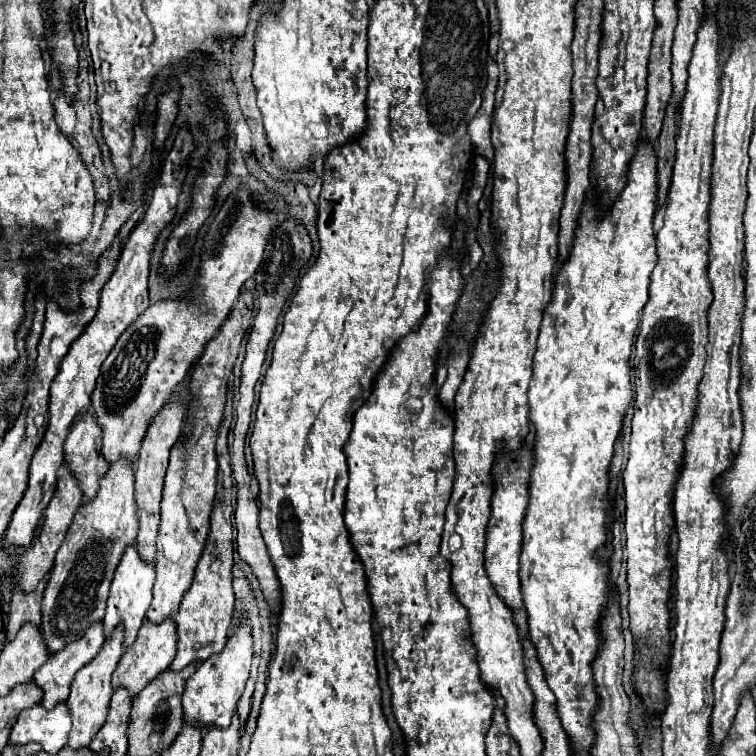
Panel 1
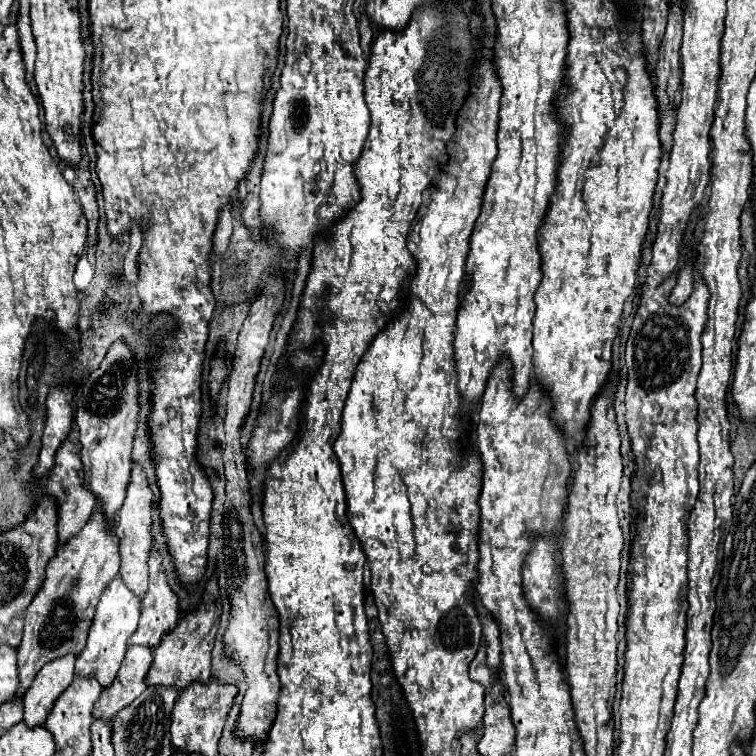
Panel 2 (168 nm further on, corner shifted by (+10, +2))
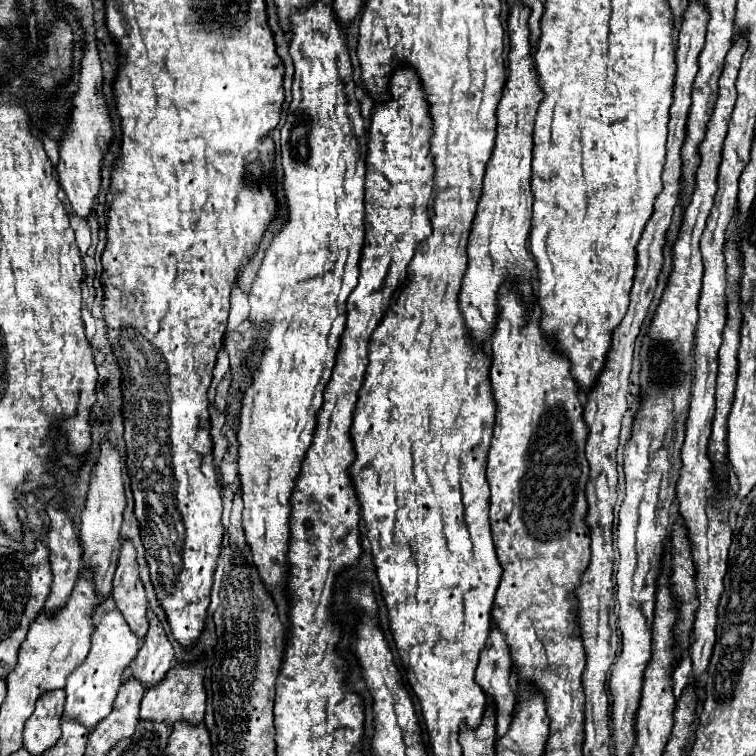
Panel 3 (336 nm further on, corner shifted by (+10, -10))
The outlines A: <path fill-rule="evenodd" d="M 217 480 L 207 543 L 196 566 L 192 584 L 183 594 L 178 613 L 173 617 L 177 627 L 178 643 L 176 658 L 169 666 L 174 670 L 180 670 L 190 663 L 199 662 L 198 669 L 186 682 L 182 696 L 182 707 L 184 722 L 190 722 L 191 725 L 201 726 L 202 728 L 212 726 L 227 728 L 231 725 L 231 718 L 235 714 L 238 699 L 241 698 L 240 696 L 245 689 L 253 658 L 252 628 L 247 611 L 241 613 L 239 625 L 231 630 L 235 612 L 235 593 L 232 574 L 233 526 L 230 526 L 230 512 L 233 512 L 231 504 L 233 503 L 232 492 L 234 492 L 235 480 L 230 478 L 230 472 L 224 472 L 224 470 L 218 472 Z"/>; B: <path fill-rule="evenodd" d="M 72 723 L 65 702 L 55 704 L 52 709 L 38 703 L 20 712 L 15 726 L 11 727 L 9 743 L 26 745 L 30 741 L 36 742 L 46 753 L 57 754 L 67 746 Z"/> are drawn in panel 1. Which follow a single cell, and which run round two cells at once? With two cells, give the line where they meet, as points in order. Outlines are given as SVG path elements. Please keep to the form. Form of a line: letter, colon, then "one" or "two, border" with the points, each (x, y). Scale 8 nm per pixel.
A: two, border (230, 629), (223, 647), (199, 663)
B: one

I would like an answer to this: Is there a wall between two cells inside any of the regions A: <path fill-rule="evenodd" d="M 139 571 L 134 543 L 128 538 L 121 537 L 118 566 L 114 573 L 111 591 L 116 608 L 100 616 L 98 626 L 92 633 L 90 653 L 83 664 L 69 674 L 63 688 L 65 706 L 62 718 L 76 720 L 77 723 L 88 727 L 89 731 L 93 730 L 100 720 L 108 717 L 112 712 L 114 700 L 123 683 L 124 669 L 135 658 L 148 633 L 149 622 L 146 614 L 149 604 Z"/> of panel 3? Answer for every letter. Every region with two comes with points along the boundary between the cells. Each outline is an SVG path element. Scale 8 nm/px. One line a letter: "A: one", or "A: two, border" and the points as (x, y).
A: two, border (117, 607), (127, 626), (141, 642)

